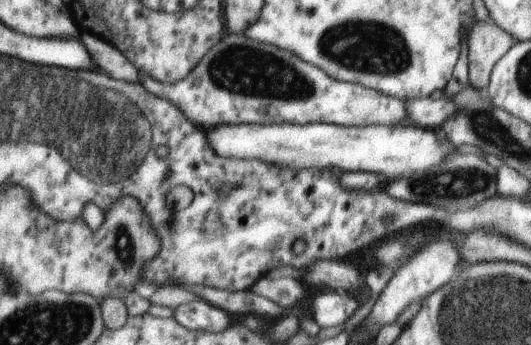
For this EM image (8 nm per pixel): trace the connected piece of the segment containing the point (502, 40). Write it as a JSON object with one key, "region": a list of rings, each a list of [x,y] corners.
{"region":[[[490,18],[476,20],[468,49],[469,86],[481,91],[490,85],[495,66],[515,43],[513,35]]]}

